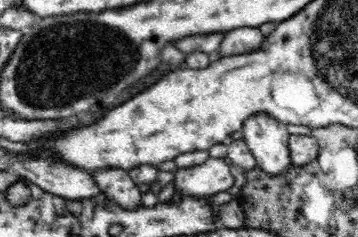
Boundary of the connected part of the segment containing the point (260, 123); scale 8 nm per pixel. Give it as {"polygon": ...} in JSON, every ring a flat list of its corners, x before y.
{"polygon":[[268,113,248,116,241,129,243,140,257,165,269,174,282,174,292,167,287,126]]}

